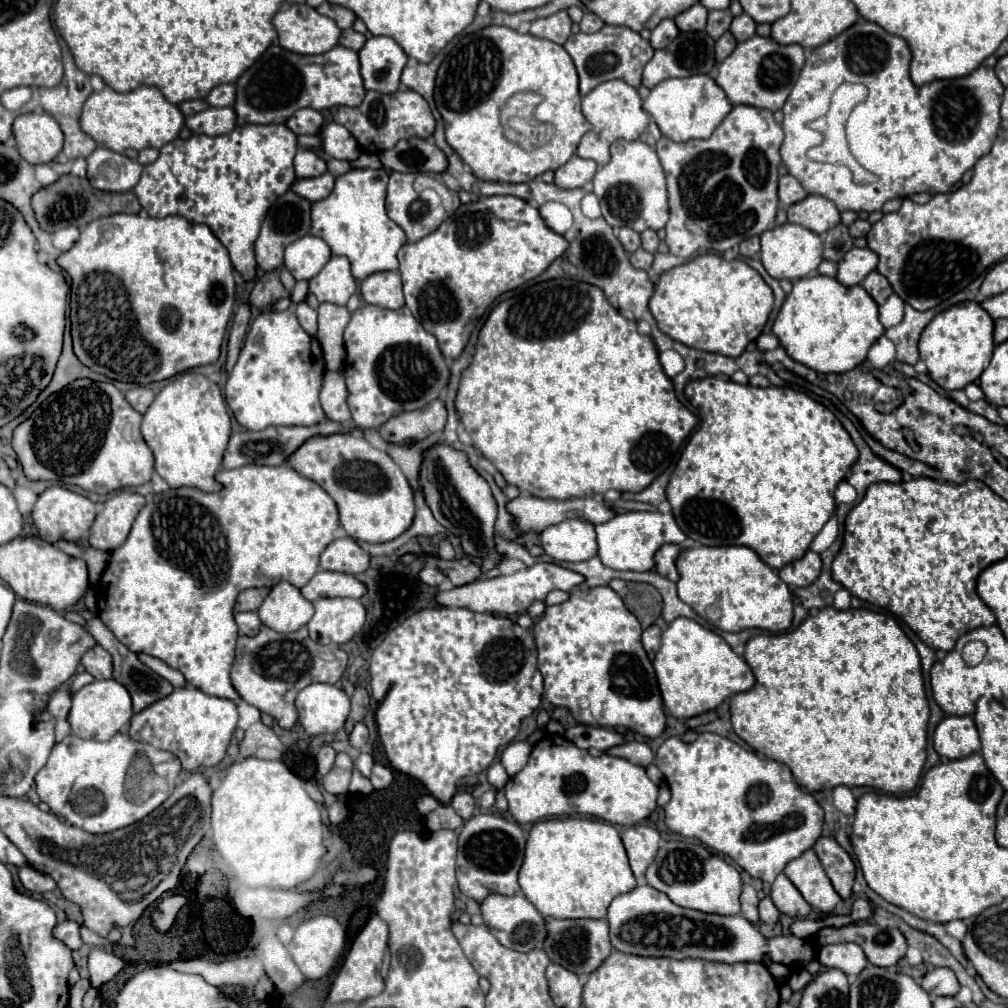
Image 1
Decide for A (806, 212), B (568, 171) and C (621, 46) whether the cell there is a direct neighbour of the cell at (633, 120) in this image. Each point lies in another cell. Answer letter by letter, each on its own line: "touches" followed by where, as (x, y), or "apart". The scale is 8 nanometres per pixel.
A: apart
B: touches (587, 158)
C: touches (610, 80)

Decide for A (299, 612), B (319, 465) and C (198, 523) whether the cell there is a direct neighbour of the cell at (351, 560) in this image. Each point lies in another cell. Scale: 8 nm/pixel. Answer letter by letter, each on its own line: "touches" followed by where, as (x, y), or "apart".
A: apart
B: touches (351, 537)
C: touches (320, 555)

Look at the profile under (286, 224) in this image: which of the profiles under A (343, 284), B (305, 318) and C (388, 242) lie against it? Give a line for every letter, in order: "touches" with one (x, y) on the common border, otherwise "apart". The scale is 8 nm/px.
A: apart
B: apart
C: touches (310, 217)

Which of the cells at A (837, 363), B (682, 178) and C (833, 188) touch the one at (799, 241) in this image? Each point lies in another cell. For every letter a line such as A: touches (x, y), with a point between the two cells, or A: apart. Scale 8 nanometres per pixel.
A: touches (803, 277)
B: touches (767, 229)
C: apart

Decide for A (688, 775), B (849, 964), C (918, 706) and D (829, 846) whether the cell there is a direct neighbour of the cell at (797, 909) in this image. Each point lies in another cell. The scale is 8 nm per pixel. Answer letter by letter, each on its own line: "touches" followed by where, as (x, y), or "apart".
A: touches (775, 877)
B: apart
C: apart
D: apart

